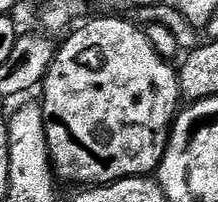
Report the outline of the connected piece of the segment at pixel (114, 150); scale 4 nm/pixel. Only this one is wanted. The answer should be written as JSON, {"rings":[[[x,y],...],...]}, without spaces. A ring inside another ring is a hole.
{"rings":[[[110,16],[107,20],[90,20],[83,28],[76,29],[55,51],[54,61],[50,64],[50,69],[46,71],[46,79],[40,85],[40,93],[42,92],[40,107],[42,120],[46,124],[46,144],[50,148],[50,163],[53,171],[59,177],[62,175],[64,179],[78,184],[74,186],[97,186],[108,184],[111,180],[126,180],[130,176],[146,176],[153,173],[157,169],[158,163],[162,161],[164,133],[173,125],[175,115],[180,108],[179,69],[167,57],[161,56],[154,49],[152,42],[148,42],[145,31],[137,23],[127,20],[117,20],[116,17]]]}

